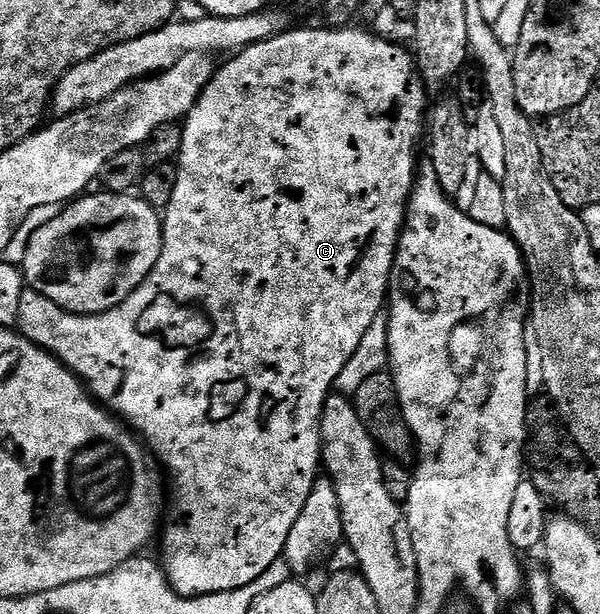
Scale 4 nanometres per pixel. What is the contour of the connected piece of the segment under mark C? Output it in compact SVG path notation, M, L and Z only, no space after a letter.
M288 28L286 33L278 33L267 41L259 41L256 45L248 45L246 49L236 52L230 58L232 61L224 69L222 66L212 76L211 81L203 88L195 105L188 111L185 120L182 122L183 146L177 158L179 171L177 187L173 187L173 199L167 204L167 208L161 217L163 223L161 259L157 259L153 271L143 280L141 287L137 287L137 291L133 291L133 295L129 295L120 305L104 313L71 313L68 309L63 309L57 303L53 303L53 299L49 299L40 293L24 291L21 295L18 328L23 336L29 338L33 344L41 346L46 353L52 353L52 355L58 357L76 377L82 380L94 400L98 401L104 409L110 411L114 416L126 422L142 438L146 448L153 454L154 460L156 462L159 460L175 476L175 482L172 483L171 489L175 492L175 509L177 512L185 512L195 501L195 541L183 541L183 529L179 525L171 525L163 533L161 568L167 578L167 584L180 597L208 597L214 593L228 593L234 589L243 589L249 583L253 583L258 579L262 573L267 572L268 567L273 562L283 557L283 548L289 539L289 531L293 531L293 523L297 523L297 515L301 515L301 511L305 507L305 499L309 499L309 495L313 491L316 480L321 473L323 406L326 405L328 397L332 396L337 375L341 375L345 363L349 363L349 359L353 359L353 351L357 351L357 346L360 345L361 339L365 339L365 331L369 331L369 327L373 327L375 320L384 312L385 302L389 297L391 269L395 266L395 250L399 248L399 234L403 232L403 222L407 215L407 198L410 197L411 191L415 187L415 178L417 176L415 152L419 149L419 140L422 137L424 140L425 137L424 121L429 113L429 104L427 105L428 90L417 76L416 59L408 50L406 53L401 46L394 45L393 42L386 41L385 38L378 37L375 33L366 33L363 29L353 28Z

